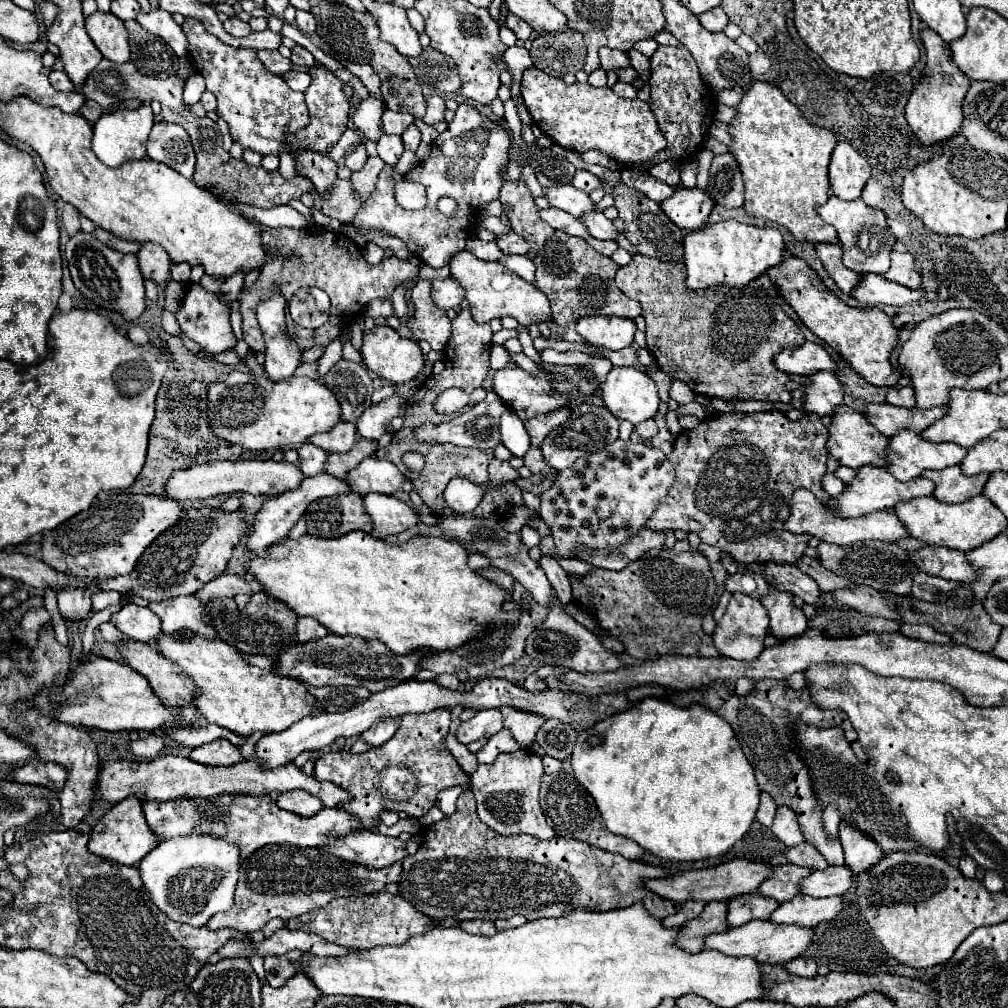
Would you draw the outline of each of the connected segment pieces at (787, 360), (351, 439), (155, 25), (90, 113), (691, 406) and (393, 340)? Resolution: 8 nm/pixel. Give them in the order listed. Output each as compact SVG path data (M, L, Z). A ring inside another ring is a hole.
M803 343L795 349L785 349L775 357L775 367L789 375L811 375L817 371L835 371L837 365L829 353L817 343Z
M339 421L331 431L317 433L309 441L313 445L319 445L321 449L327 449L329 453L333 453L333 451L347 451L357 441L357 427L355 427L355 423Z
M157 9L157 11L151 11L149 15L147 13L139 13L137 17L137 23L141 27L145 27L149 33L161 37L163 41L167 41L171 45L171 49L175 51L175 55L183 57L189 53L187 49L187 35L185 31L173 21L171 13L163 11L163 9Z
M87 101L85 103L85 107L83 107L83 111L79 111L81 115L85 115L87 117L87 121L91 121L91 123L95 123L103 113L105 113L105 109L103 107L99 107L99 103L95 103L95 101Z
M691 402L679 407L677 409L677 417L683 417L683 415L693 415L699 420L703 420L706 417L705 409L697 402Z
M375 325L371 331L367 331L363 335L363 345L361 345L359 351L361 351L361 357L363 357L365 365L367 365L367 369L371 373L375 373L377 377L387 379L393 385L411 381L425 365L423 353L421 353L419 345L417 345L417 341L413 341L409 337L401 337L395 329L391 329L387 325L383 325L383 327Z

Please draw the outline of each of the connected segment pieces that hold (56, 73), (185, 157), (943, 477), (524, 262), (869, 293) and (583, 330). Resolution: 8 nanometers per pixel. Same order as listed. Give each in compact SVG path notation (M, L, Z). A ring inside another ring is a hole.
M51 69L49 81L57 91L73 91L75 89L75 85L71 83L71 79L67 77L67 73L63 69Z
M155 123L147 141L147 157L181 173L185 179L193 177L195 151L183 127L173 123Z
M959 465L947 467L943 471L927 471L923 477L931 479L937 489L935 497L945 503L963 503L975 495L979 495L989 479L989 473L979 473L979 475L963 475Z
M503 255L499 261L503 265L507 265L511 271L515 271L519 277L523 277L525 281L529 281L529 283L533 281L535 267L527 255Z
M867 273L863 275L861 283L851 293L857 301L875 307L875 305L909 305L921 301L925 291L923 289L907 289L893 281L887 281L883 275Z
M581 317L577 321L577 333L583 337L583 341L595 345L595 347L605 347L605 349L625 349L633 343L637 327L631 319L625 317Z

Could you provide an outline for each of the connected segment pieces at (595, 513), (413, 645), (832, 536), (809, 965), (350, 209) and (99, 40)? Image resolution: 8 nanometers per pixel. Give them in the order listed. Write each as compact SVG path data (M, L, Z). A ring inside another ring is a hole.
M617 439L609 449L593 453L589 457L579 457L571 467L563 469L553 481L551 489L541 495L539 517L551 529L555 541L555 555L559 559L573 559L579 549L617 549L635 537L655 513L663 497L667 497L675 481L675 469L667 455L657 447L647 447L645 443L633 443Z
M351 531L343 537L337 537L337 539L323 539L323 537L313 537L313 535L301 535L299 539L283 539L279 541L279 545L271 545L265 553L265 557L259 557L255 555L253 559L249 559L249 563L245 565L245 575L251 575L255 581L259 581L259 585L263 587L263 591L285 603L289 609L293 609L297 613L297 617L313 617L317 619L323 627L327 627L331 633L335 635L357 635L357 637L363 637L367 641L371 639L379 639L383 641L391 651L403 655L403 653L411 653L411 651L417 651L417 649L429 649L429 651L453 651L457 649L459 645L471 641L471 639L477 639L481 637L491 625L515 625L517 619L519 619L519 613L521 611L511 611L511 613L505 613L501 609L501 605L505 601L511 599L509 593L505 593L503 589L499 589L497 585L493 585L491 581L483 579L481 575L477 575L473 569L467 567L467 551L457 543L457 541L447 541L443 537L423 537L423 535L417 535L417 537L411 537L407 543L403 545L391 545L391 543L385 543L383 539L377 539L365 531Z
M797 489L793 495L793 503L791 503L791 515L785 521L785 529L791 533L809 533L819 537L821 541L827 543L835 543L835 545L853 545L859 541L869 541L869 539L879 539L879 541L887 541L887 543L895 543L901 539L911 537L907 527L899 521L899 517L895 515L895 511L881 511L881 513L871 513L867 517L841 517L835 511L827 509L825 505L821 505L813 493L805 491L805 489Z
M797 957L789 963L785 963L785 969L797 977L807 977L807 979L817 975L817 963L811 959L803 959L803 957Z
M339 179L335 183L335 193L331 193L331 201L327 201L327 205L323 205L319 197L315 197L315 207L321 213L339 219L341 223L351 223L363 203L365 199L355 191L351 179Z
M95 11L87 17L85 27L105 59L111 59L115 63L129 61L127 29L119 17L115 17L113 13Z

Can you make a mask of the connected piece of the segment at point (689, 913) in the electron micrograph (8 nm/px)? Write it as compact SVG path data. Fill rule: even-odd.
M687 901L687 903L681 905L681 909L679 909L675 915L665 917L661 923L663 923L663 927L667 927L667 929L681 927L681 925L685 925L687 921L699 917L699 913L703 911L703 907L705 907L703 901Z

